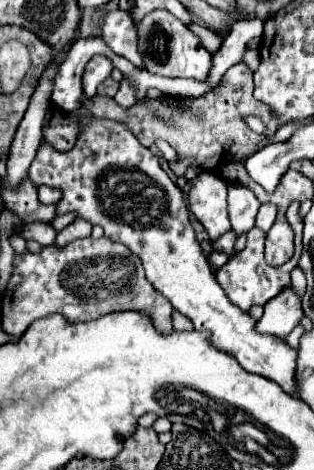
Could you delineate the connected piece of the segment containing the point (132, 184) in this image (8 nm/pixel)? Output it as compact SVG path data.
M83 118L81 120L81 134L75 142L75 146L67 152L57 152L53 146L45 146L45 142L39 146L37 156L29 168L29 178L33 184L61 188L63 200L57 204L57 214L75 212L79 218L85 218L93 224L99 224L105 228L105 236L109 240L119 240L125 246L129 246L135 254L141 256L143 268L147 274L147 280L159 290L175 310L179 310L183 316L187 316L195 330L209 330L211 340L217 348L229 352L237 362L255 374L261 374L273 382L277 382L287 394L293 398L297 396L297 350L291 348L285 340L261 334L255 330L255 320L237 308L223 292L219 282L215 282L215 274L211 272L209 262L205 260L199 242L195 240L193 226L189 222L189 210L183 198L183 192L171 182L167 172L159 166L159 158L119 122L113 120L99 120L99 118Z

